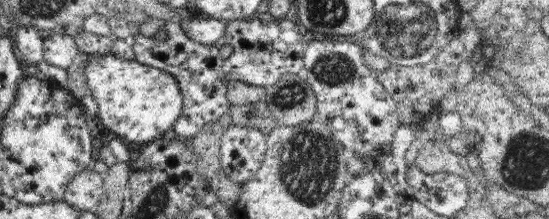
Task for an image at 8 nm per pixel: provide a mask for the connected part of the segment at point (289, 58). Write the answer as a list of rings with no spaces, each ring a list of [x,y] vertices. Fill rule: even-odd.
[[[255,16],[251,20],[228,22],[224,35],[211,47],[194,42],[186,36],[177,19],[166,22],[162,30],[166,33],[164,40],[138,33],[134,36],[132,47],[138,63],[167,71],[179,83],[184,107],[173,129],[176,137],[184,141],[190,141],[204,125],[218,121],[228,112],[231,104],[226,96],[225,83],[229,80],[242,81],[256,87],[268,87],[278,83],[282,76],[297,74],[305,67],[303,33],[298,30],[296,23],[289,20],[264,21]],[[224,45],[232,47],[232,53],[226,59],[220,53]]]

